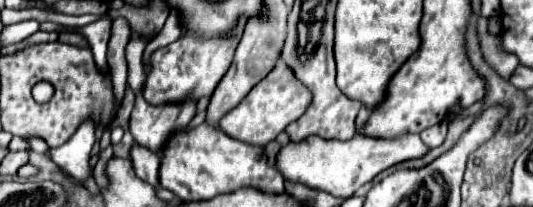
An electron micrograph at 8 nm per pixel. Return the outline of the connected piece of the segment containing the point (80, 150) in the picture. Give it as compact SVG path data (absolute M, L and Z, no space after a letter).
M91 123L81 125L77 133L67 141L67 145L61 145L57 149L51 149L51 161L57 163L63 171L67 171L77 181L85 183L93 177L93 167L89 163L91 151L95 145L95 127Z

